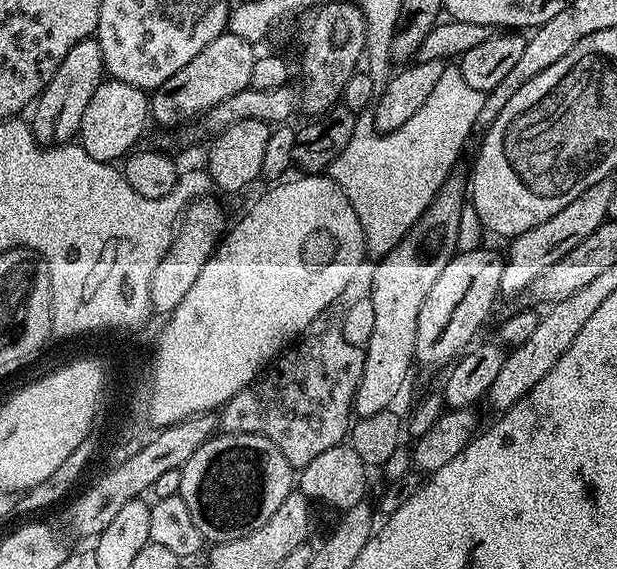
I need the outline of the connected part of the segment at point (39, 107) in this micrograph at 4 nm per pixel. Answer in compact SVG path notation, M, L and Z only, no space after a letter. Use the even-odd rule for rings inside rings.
M95 37L78 41L70 53L66 53L62 65L58 65L58 73L46 85L46 89L36 100L31 112L30 126L32 135L41 145L55 145L69 142L79 132L82 113L86 113L86 105L90 97L94 97L94 89L106 78L102 49Z

